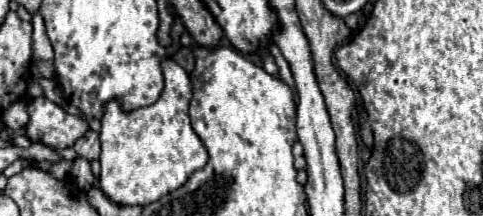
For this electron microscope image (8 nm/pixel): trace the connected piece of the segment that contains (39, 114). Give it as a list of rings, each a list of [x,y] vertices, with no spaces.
[[[38,97],[28,105],[30,121],[26,137],[32,143],[42,143],[52,149],[72,147],[90,127],[84,119],[66,113],[60,105],[46,97]]]

